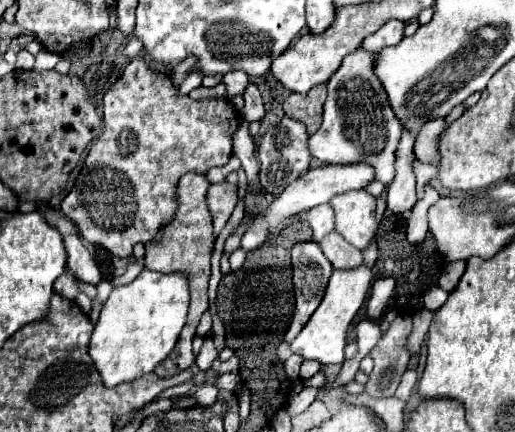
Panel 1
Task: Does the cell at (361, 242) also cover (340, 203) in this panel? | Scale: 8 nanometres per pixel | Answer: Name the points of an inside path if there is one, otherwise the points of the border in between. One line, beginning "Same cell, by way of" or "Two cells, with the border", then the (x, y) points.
Same cell, by way of (360, 242)

